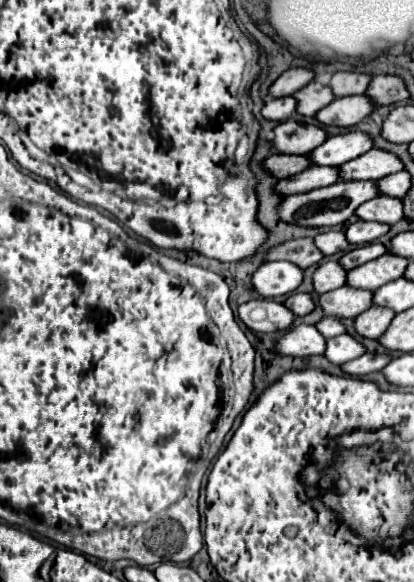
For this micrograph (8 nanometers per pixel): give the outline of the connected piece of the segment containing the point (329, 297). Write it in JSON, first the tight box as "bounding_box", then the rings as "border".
{"bounding_box":[320,286,374,318],"border":[[[344,286],[332,292],[326,292],[320,296],[320,306],[326,316],[334,318],[356,318],[364,310],[368,310],[372,302],[374,292],[360,290],[352,286]]]}

